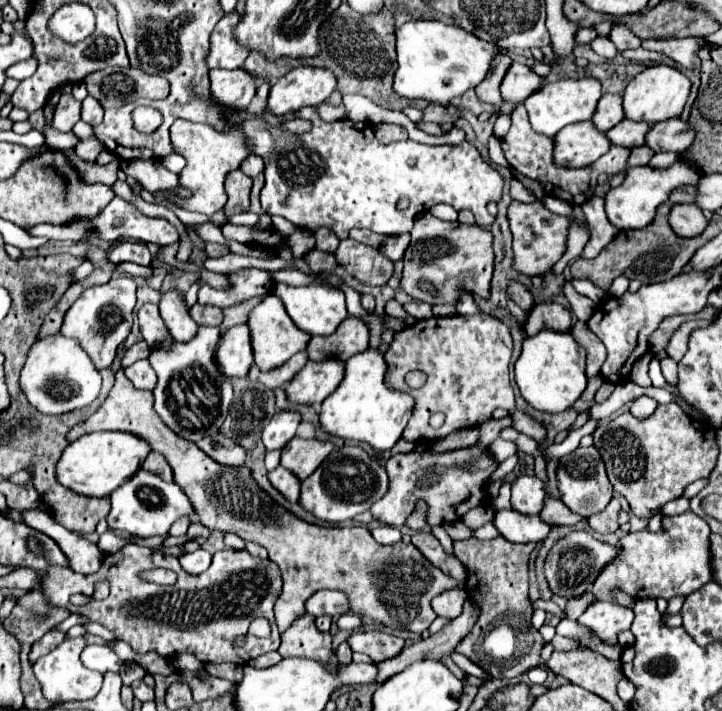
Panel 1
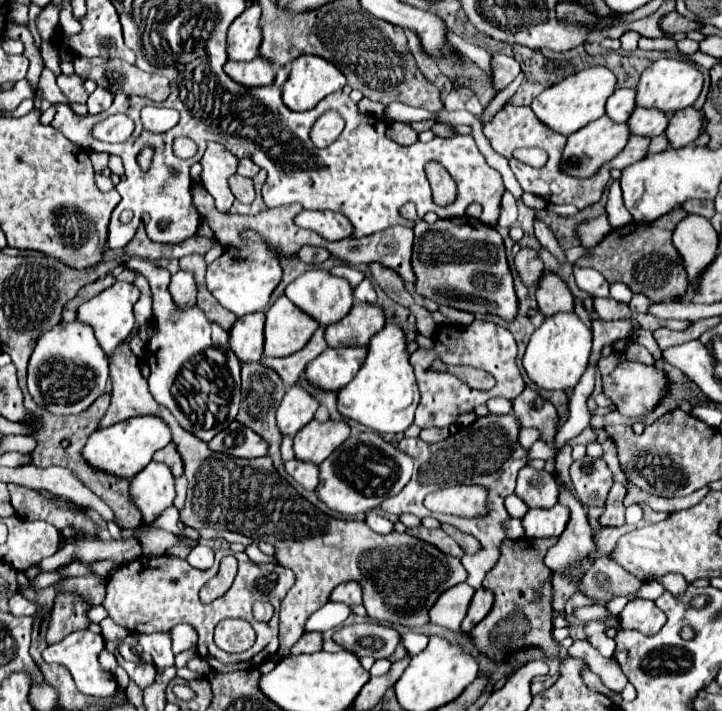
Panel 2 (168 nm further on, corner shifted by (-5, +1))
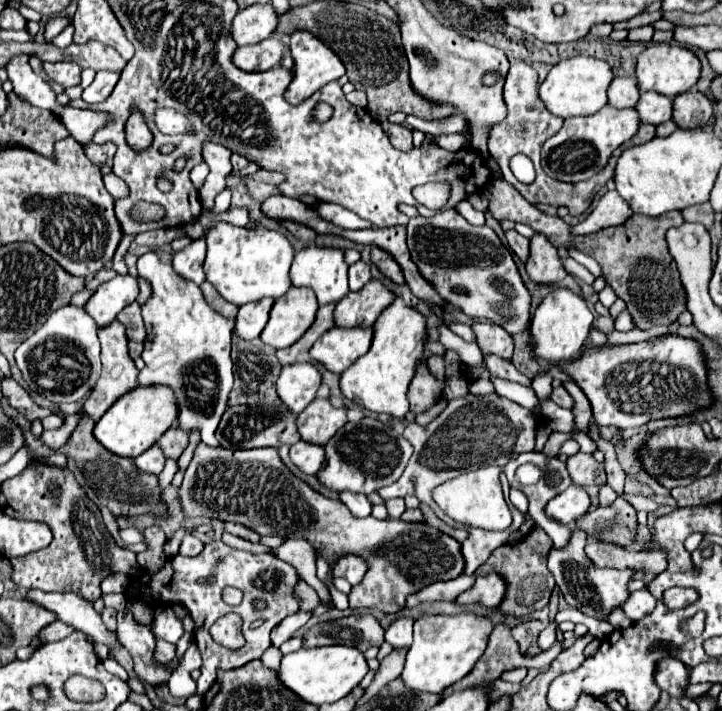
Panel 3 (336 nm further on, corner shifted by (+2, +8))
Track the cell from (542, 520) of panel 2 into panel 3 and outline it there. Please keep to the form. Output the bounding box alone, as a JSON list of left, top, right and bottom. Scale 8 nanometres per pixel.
[544,486,590,524]

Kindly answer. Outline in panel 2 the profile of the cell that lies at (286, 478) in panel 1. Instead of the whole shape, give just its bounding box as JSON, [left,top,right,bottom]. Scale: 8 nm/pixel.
[285,459,319,491]

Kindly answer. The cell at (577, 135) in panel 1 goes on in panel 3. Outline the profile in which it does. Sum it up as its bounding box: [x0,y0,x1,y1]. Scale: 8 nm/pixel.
[542,106,640,182]

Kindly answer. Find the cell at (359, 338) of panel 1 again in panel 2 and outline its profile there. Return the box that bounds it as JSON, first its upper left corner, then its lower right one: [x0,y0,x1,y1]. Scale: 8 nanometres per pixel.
[325,303,385,347]

